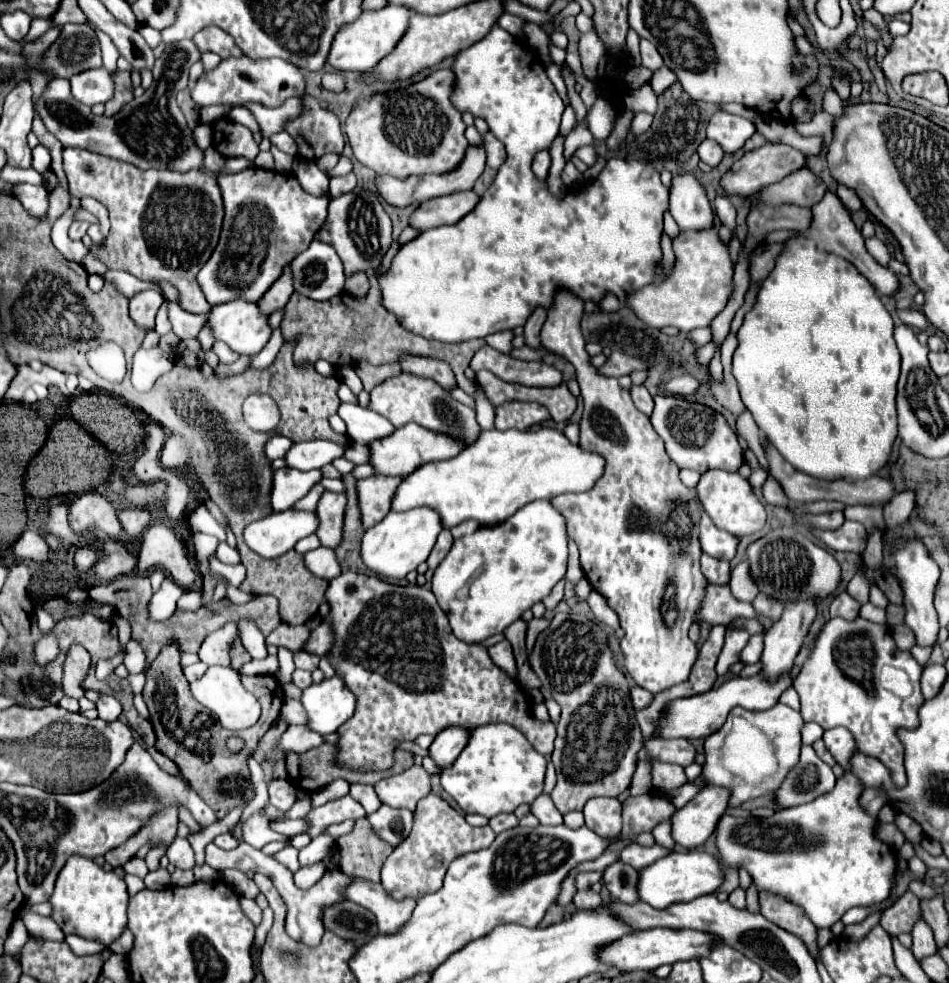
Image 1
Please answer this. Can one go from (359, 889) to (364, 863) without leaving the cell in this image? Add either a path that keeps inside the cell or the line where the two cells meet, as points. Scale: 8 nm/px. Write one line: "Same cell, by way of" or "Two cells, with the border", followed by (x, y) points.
Two cells, with the border (350, 877), (362, 877), (363, 879), (368, 879), (369, 881), (380, 882)

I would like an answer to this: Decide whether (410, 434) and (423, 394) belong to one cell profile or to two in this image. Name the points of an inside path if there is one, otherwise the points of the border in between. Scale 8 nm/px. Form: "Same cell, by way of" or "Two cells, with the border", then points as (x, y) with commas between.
Two cells, with the border (395, 429), (404, 427), (407, 423), (415, 422), (417, 425), (429, 429), (429, 431), (442, 433), (452, 437), (454, 440), (462, 441), (466, 446)

